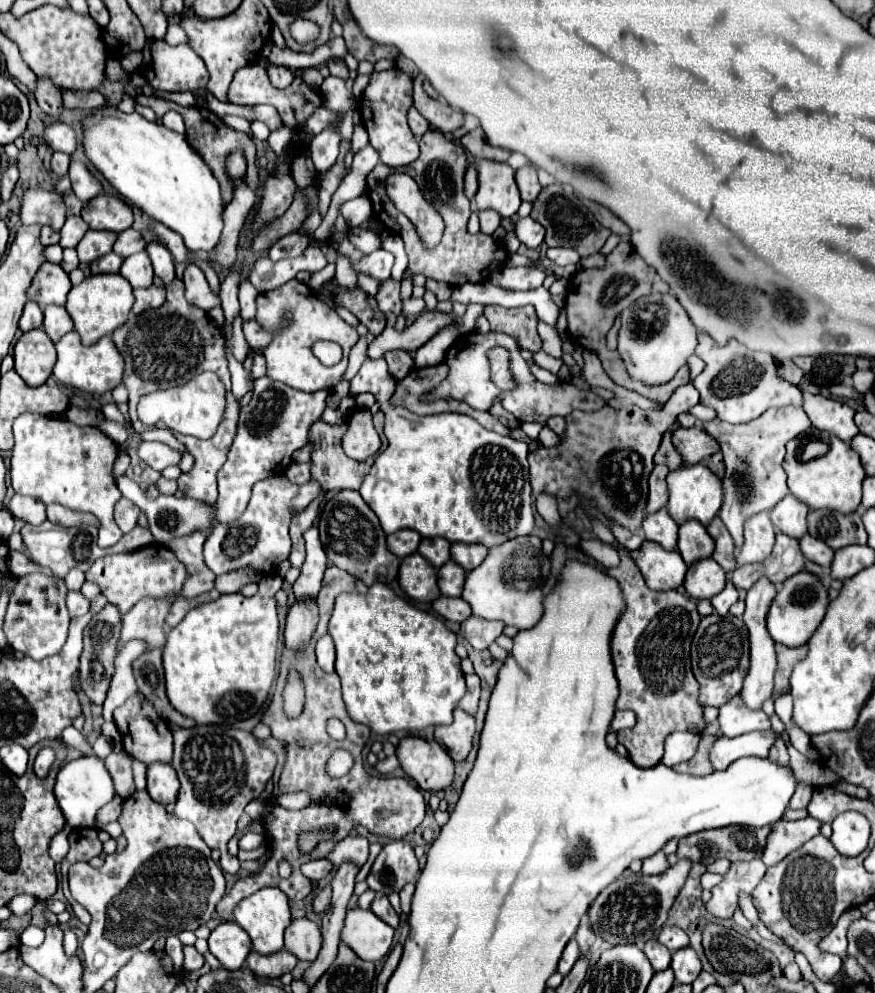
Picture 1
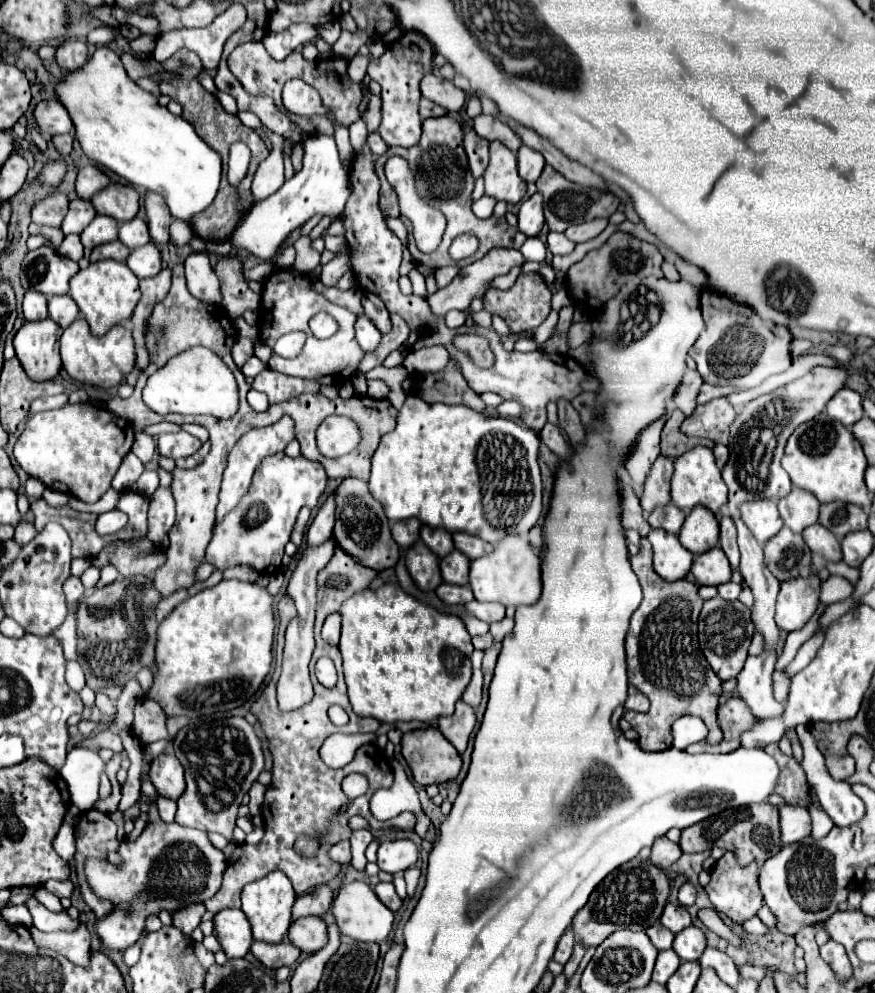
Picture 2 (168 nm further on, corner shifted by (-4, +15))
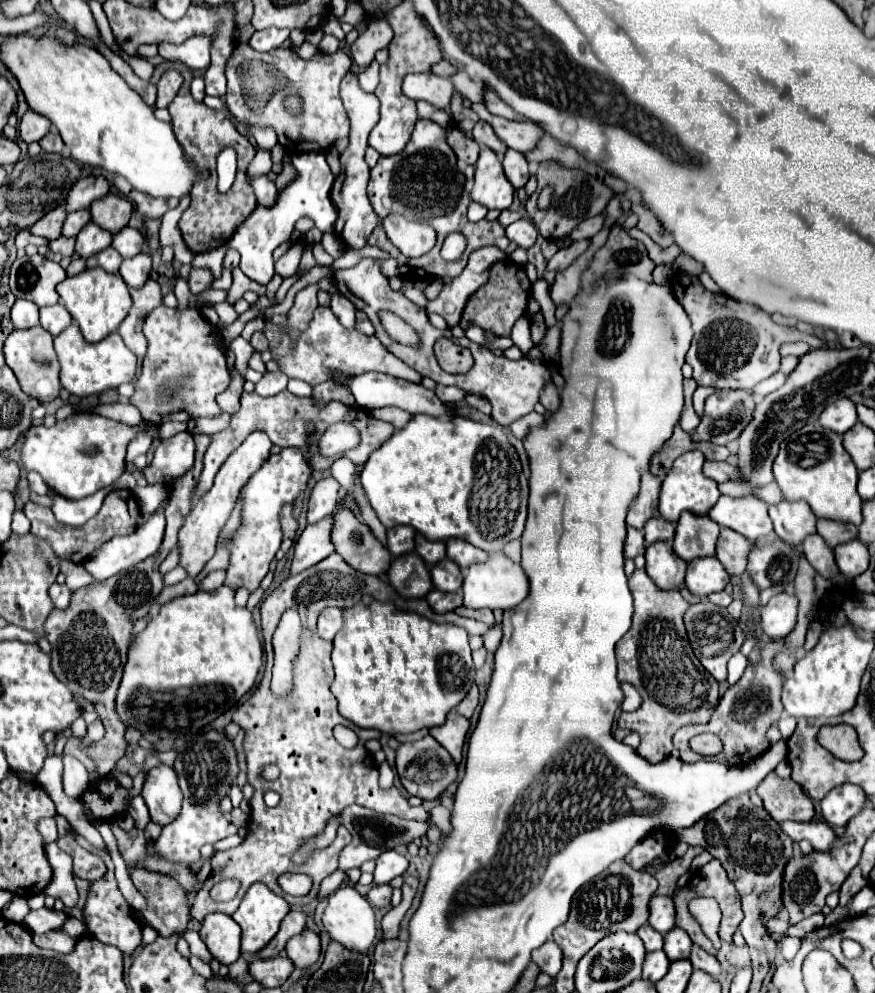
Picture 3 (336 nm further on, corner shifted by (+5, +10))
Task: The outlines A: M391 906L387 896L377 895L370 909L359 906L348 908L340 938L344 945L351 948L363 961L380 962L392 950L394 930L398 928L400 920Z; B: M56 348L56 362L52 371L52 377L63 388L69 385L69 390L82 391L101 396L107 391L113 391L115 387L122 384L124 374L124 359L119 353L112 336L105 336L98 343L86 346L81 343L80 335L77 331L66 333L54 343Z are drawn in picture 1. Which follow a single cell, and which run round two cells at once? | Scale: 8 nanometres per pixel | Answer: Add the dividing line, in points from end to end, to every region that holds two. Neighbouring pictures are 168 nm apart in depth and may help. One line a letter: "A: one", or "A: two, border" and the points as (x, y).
A: two, border (369, 909), (382, 919), (394, 928)
B: one

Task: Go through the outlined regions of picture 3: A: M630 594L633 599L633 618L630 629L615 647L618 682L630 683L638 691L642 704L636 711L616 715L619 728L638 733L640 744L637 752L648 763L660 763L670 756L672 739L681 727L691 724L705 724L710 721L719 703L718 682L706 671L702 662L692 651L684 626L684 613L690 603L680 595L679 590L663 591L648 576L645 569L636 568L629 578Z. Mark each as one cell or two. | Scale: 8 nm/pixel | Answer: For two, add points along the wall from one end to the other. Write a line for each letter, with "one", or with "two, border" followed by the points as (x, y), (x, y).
A: one

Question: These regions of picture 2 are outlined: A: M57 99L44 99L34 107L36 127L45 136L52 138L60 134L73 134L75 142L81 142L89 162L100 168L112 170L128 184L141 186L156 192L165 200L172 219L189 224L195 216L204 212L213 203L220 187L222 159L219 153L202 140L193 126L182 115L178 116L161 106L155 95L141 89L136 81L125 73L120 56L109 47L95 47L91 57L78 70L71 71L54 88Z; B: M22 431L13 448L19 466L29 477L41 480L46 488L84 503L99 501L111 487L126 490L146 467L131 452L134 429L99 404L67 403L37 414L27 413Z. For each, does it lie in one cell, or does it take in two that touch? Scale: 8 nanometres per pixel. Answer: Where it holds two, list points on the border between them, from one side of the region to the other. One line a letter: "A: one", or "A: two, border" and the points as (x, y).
A: two, border (58, 98), (70, 116), (73, 133)
B: two, border (130, 450), (120, 461), (111, 480), (112, 486)

